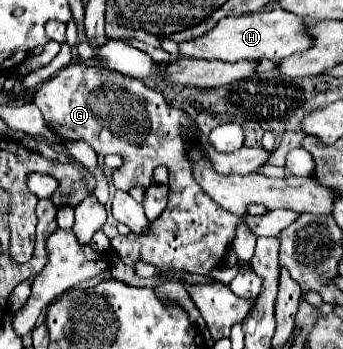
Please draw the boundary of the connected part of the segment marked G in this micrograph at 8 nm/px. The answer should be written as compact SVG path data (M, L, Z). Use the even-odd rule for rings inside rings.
M72 63L64 69L60 69L52 79L44 81L30 97L30 101L42 111L42 117L46 125L66 143L66 141L86 141L94 151L98 153L112 153L124 159L124 163L118 169L112 169L110 183L116 189L132 189L134 185L148 185L152 181L152 171L158 165L166 165L170 171L168 181L168 205L158 217L158 221L150 221L148 231L142 233L128 233L118 235L110 241L110 245L118 251L120 259L126 265L134 265L134 261L148 261L156 265L158 269L182 269L186 273L198 273L198 275L210 275L210 271L222 267L226 261L228 245L234 241L236 225L240 223L238 217L214 205L214 201L206 195L193 177L190 169L190 161L186 161L186 137L190 135L190 119L184 111L170 107L162 93L150 89L142 81L134 81L134 77L122 77L120 73L114 73L100 65L84 65L84 63Z

